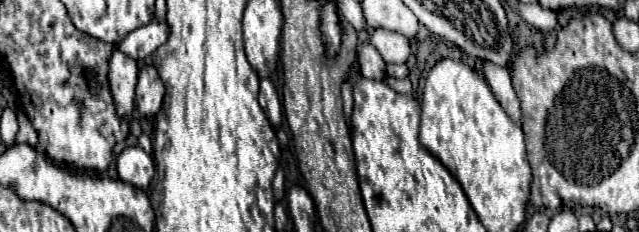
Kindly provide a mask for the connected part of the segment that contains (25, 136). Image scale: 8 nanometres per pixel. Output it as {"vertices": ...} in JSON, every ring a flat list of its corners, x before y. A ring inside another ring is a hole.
{"vertices":[[18,113,18,123,20,123,20,131,16,135,16,143,28,143,34,147,38,143,38,135,36,135,30,119,26,117,26,113]]}

